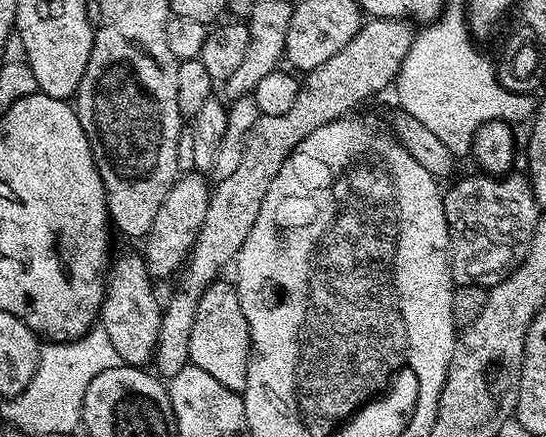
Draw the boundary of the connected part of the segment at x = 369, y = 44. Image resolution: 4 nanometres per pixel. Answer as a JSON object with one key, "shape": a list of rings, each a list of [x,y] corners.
{"shape":[[[375,17],[366,20],[355,35],[355,39],[351,39],[351,43],[347,43],[347,47],[343,47],[343,51],[331,55],[331,59],[327,59],[327,63],[319,63],[319,67],[304,74],[303,80],[297,87],[295,103],[284,115],[258,117],[255,127],[251,127],[245,140],[243,160],[240,161],[238,169],[232,175],[227,175],[227,179],[218,181],[212,186],[207,203],[207,215],[203,218],[203,227],[199,227],[199,235],[195,239],[193,249],[189,252],[188,260],[185,261],[179,273],[181,282],[178,283],[177,290],[170,295],[169,301],[167,297],[164,302],[155,354],[155,366],[157,365],[158,369],[156,372],[162,378],[168,379],[179,375],[179,371],[183,371],[183,367],[190,364],[191,323],[195,323],[195,311],[199,307],[199,299],[205,288],[213,281],[218,280],[224,274],[221,272],[228,265],[230,268],[236,262],[237,252],[241,250],[243,242],[247,240],[247,234],[251,231],[251,227],[255,227],[255,219],[259,216],[259,207],[263,207],[263,199],[271,188],[271,182],[274,181],[275,175],[279,175],[279,167],[283,167],[283,163],[291,155],[291,151],[295,151],[295,147],[299,147],[299,143],[303,143],[303,139],[307,139],[307,135],[311,135],[311,131],[323,127],[328,121],[336,121],[338,117],[346,116],[350,111],[356,110],[353,109],[356,105],[363,104],[368,97],[383,92],[388,85],[390,88],[396,82],[397,72],[401,70],[401,63],[415,36],[415,29],[412,27],[414,28],[408,20],[395,17]]]}

